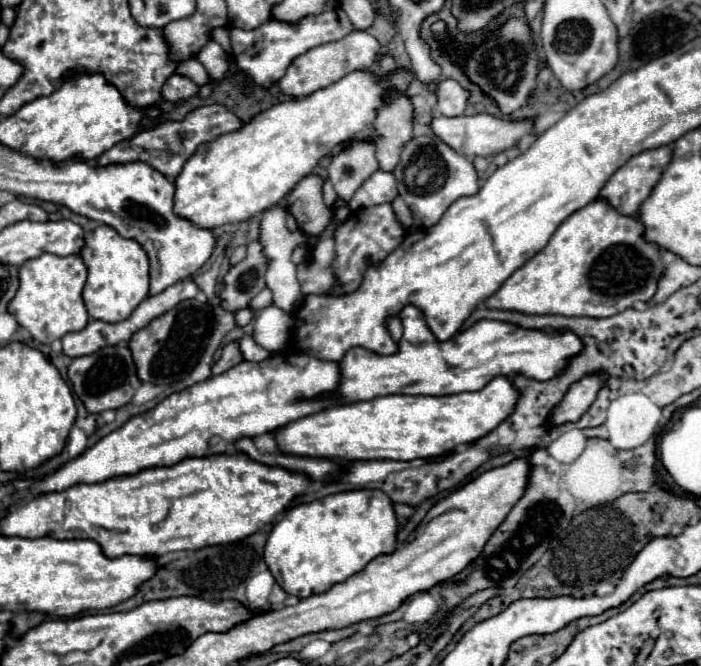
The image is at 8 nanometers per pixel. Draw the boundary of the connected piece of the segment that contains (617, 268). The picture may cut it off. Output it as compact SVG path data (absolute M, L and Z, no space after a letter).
M597 198L585 208L579 208L561 222L547 246L527 260L511 278L485 300L487 308L517 310L525 314L561 314L561 316L593 316L605 318L635 306L637 302L649 302L657 292L657 282L663 276L661 248L655 242L645 240L645 226L637 216L619 214L605 198Z

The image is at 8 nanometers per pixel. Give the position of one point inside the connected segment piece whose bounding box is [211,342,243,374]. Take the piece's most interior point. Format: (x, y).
(231, 356)

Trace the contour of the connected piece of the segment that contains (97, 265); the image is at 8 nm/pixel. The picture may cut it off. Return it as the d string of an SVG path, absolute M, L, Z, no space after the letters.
M99 224L95 230L85 232L85 246L79 252L87 266L87 282L81 292L87 314L93 320L121 322L129 318L131 310L139 306L149 292L149 260L145 250L129 238L123 238L111 226Z

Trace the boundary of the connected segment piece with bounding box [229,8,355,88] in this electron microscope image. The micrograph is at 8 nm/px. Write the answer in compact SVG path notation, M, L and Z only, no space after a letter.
M337 8L337 10L329 10L323 12L319 16L307 16L303 18L299 24L285 24L279 20L269 20L263 26L255 28L255 30L241 30L241 28L231 28L229 36L231 36L231 54L233 54L233 62L237 64L239 70L243 70L245 74L249 74L259 86L273 86L277 84L283 74L287 72L289 64L305 54L307 50L327 44L327 42L335 42L345 38L347 34L351 34L355 28L351 24L351 20L347 18L347 14Z

